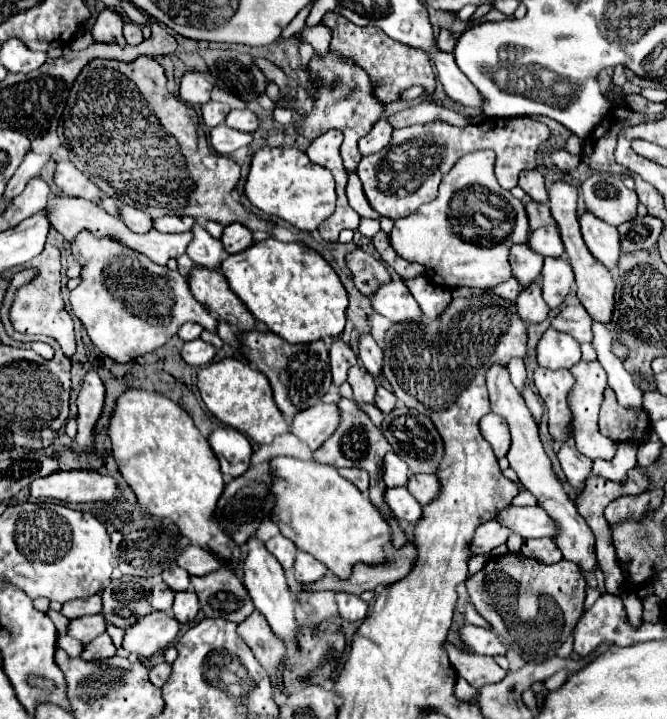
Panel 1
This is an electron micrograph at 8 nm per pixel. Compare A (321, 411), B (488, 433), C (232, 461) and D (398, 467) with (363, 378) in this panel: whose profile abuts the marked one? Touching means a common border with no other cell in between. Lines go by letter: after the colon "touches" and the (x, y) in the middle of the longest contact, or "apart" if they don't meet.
A: apart
B: apart
C: apart
D: apart

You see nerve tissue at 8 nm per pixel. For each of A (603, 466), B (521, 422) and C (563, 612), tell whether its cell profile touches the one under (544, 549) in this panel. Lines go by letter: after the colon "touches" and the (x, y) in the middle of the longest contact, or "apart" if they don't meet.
A: apart
B: touches (558, 547)
C: touches (538, 559)

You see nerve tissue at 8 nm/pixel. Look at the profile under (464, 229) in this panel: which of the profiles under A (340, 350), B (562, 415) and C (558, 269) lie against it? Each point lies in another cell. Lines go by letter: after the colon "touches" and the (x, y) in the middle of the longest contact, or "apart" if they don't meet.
A: apart
B: apart
C: apart

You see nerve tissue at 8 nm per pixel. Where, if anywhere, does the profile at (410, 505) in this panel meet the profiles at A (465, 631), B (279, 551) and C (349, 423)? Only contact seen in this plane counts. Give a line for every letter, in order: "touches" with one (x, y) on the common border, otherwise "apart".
A: apart
B: apart
C: touches (384, 502)

